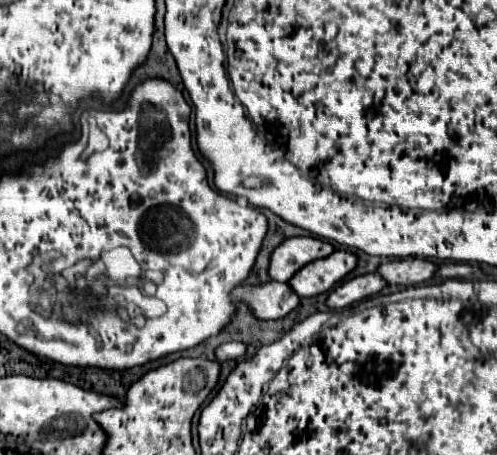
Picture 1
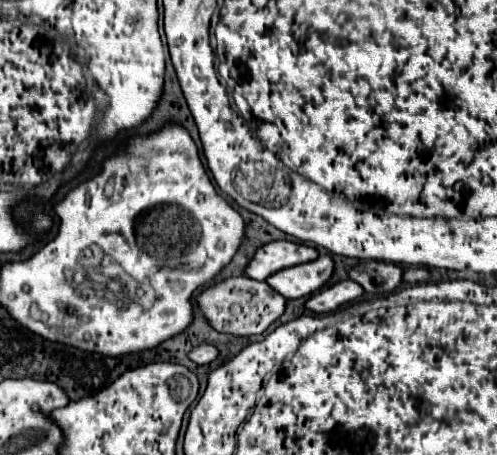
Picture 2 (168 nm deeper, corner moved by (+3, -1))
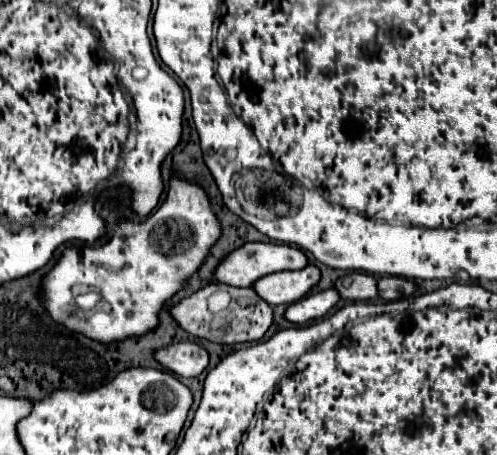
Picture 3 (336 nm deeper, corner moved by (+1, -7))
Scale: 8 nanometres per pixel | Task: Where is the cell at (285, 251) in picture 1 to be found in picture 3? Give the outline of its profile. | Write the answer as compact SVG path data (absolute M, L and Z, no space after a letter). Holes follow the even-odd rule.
M251 242L245 244L243 248L237 248L235 252L229 252L219 266L215 268L215 276L213 282L223 282L229 286L243 286L249 288L253 286L261 276L273 274L273 272L281 272L281 270L299 270L307 266L307 256L293 246L287 244L271 244L271 242Z

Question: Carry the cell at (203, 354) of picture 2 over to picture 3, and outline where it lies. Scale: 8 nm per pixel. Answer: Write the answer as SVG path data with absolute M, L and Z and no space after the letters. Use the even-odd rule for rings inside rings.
M175 342L155 350L155 360L175 376L193 378L207 368L209 354L193 342Z

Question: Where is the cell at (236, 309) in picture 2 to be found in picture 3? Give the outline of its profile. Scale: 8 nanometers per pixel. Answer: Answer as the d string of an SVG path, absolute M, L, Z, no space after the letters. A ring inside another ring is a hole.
M209 284L201 290L197 290L195 294L173 304L169 308L169 314L175 318L175 322L179 322L179 326L185 332L211 340L211 342L217 342L217 344L241 344L247 340L259 340L259 338L263 338L263 334L267 332L267 328L273 322L271 306L265 300L261 300L253 288L235 288L235 286L227 286L227 284ZM215 290L225 290L231 294L231 304L223 312L217 312L217 314L209 312L209 308L207 308L207 298Z

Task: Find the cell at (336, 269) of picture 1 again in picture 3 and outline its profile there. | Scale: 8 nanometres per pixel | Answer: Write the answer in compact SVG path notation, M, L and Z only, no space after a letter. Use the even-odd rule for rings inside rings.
M305 266L295 272L277 272L259 278L253 288L271 306L293 304L301 300L321 278L317 266Z

